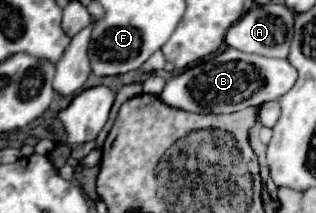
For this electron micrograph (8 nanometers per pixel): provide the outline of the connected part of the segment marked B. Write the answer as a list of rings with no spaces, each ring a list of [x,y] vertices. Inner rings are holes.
[[[229,47],[227,51],[207,57],[197,67],[167,81],[159,99],[169,107],[193,113],[235,113],[283,97],[295,81],[297,69],[287,59],[249,55]]]

